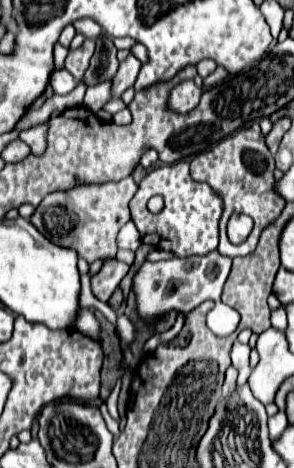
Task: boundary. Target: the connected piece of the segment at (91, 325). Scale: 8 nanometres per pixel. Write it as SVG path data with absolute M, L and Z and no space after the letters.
M82 309L82 317L78 317L78 325L76 325L82 333L86 333L88 337L96 337L98 335L98 319L94 317L94 313L90 309Z

